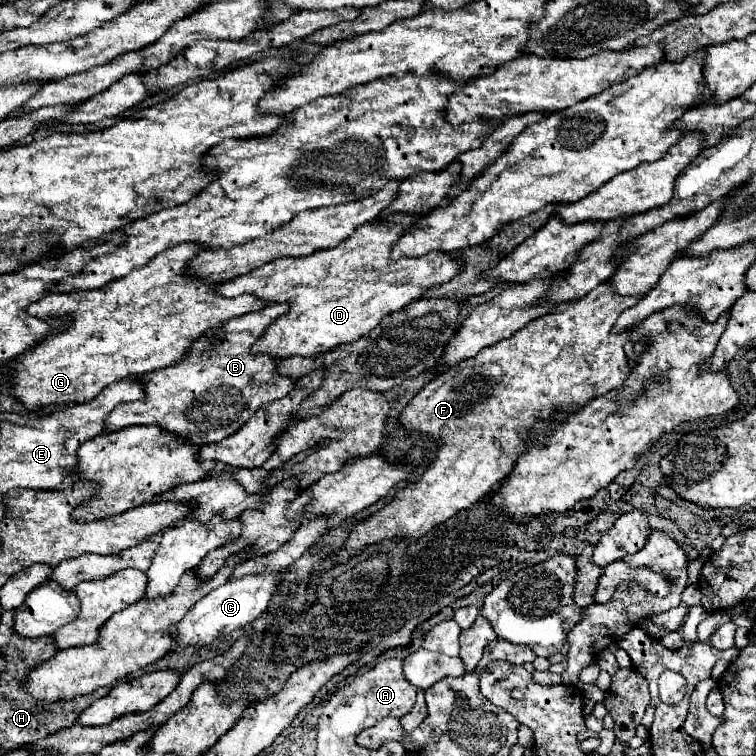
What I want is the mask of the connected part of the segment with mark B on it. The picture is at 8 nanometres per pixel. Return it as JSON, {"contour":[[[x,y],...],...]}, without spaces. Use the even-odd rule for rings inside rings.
{"contour":[[[288,302],[270,304],[258,312],[230,320],[222,326],[222,342],[212,350],[208,350],[208,342],[214,336],[208,332],[208,338],[198,340],[184,362],[142,376],[146,390],[144,402],[116,406],[106,420],[106,430],[112,432],[132,424],[162,424],[164,430],[196,440],[196,444],[212,444],[232,436],[260,406],[284,398],[296,388],[296,380],[278,372],[274,356],[252,352],[254,342],[266,332],[272,320],[284,316],[288,310]]]}

